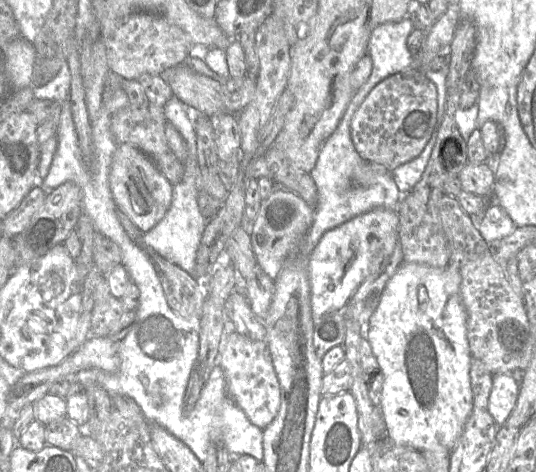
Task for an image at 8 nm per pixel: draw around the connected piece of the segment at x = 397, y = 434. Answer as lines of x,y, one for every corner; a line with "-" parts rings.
404,263
386,284
367,329
368,341
383,373
380,412
386,436
420,452
452,451
472,412
472,355
467,338
467,312
460,294
461,280
458,268
449,265
433,268

